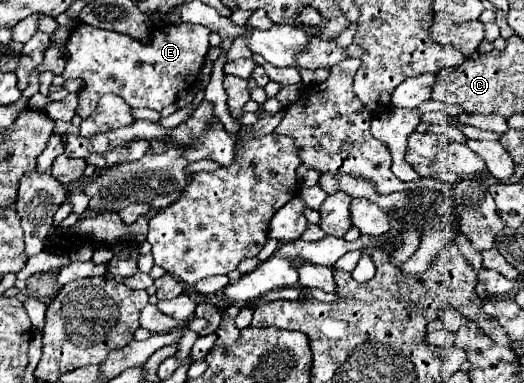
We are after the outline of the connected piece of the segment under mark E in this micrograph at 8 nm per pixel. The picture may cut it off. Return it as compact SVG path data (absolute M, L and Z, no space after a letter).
M78 24L70 38L68 38L68 64L64 70L64 78L80 78L84 82L82 90L78 92L78 108L76 112L86 118L96 110L98 98L106 92L118 94L122 100L126 100L126 104L134 106L134 108L150 108L150 110L162 110L170 104L176 102L178 94L182 90L190 90L192 84L198 80L200 68L204 64L206 52L208 52L208 36L210 30L206 30L204 26L196 26L196 24L168 24L168 26L158 26L152 36L146 42L138 42L132 36L126 34L118 34L118 32L110 32L110 30L100 30L88 24Z

